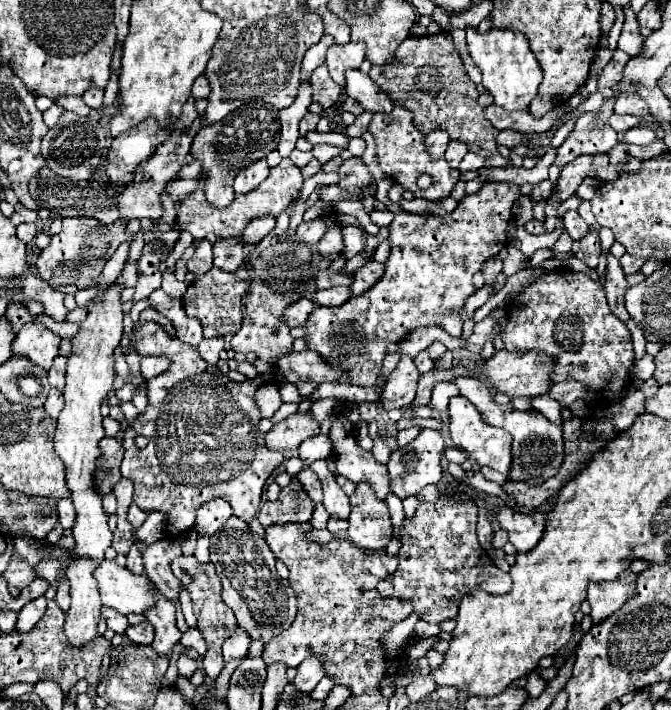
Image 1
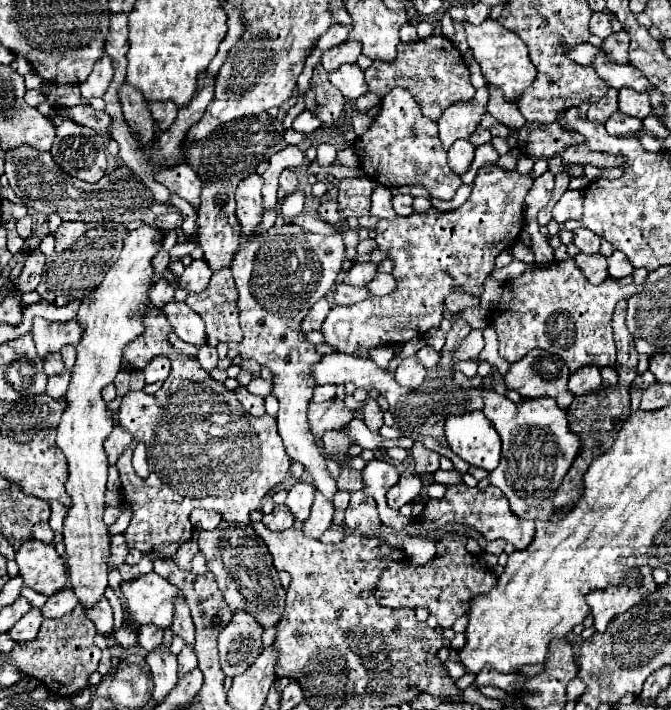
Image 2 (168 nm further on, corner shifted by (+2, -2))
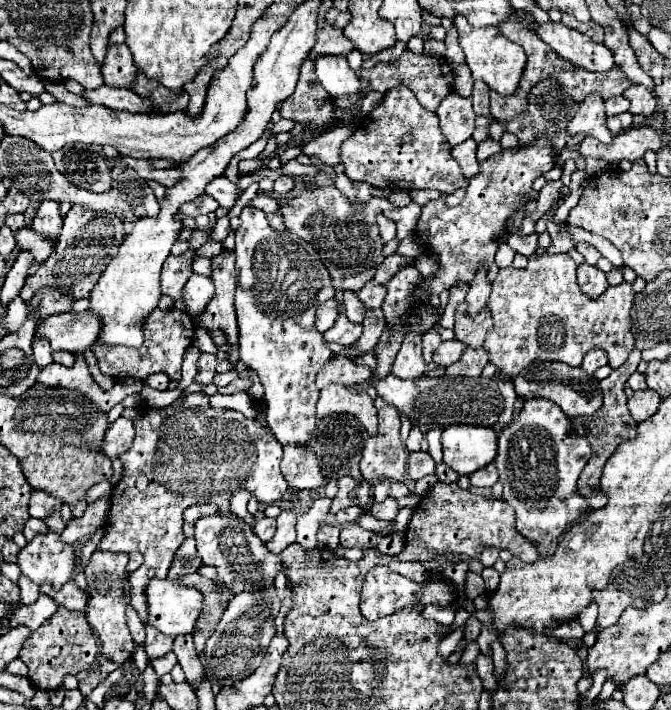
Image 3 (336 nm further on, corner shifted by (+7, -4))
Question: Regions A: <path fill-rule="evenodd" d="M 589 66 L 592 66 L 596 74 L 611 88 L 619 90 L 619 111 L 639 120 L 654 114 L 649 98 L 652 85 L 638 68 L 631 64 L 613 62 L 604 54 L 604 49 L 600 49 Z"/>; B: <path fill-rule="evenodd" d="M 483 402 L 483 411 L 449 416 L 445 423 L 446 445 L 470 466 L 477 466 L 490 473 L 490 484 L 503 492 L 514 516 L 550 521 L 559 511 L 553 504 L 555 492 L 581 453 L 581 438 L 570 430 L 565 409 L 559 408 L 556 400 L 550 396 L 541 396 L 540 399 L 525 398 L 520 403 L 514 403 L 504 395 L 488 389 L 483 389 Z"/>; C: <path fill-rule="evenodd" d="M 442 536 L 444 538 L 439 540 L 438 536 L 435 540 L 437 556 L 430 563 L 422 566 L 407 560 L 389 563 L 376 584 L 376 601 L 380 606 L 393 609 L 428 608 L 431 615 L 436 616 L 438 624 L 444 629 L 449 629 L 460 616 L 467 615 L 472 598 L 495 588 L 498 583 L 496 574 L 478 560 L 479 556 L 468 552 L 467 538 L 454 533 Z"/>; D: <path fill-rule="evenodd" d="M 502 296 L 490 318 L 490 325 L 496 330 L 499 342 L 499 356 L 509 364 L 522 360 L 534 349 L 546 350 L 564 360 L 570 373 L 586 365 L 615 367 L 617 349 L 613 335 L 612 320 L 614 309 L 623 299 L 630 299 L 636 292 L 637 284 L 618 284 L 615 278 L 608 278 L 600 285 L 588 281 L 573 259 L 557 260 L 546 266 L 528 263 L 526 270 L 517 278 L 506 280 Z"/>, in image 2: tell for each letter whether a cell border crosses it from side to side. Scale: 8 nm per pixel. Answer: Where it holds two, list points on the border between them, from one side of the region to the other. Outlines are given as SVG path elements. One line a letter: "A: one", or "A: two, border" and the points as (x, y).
A: two, border (619, 91), (622, 87), (627, 86), (637, 91), (648, 93)
B: two, border (483, 411), (483, 415), (494, 426), (500, 438), (499, 461), (496, 467), (489, 472)
C: one
D: one

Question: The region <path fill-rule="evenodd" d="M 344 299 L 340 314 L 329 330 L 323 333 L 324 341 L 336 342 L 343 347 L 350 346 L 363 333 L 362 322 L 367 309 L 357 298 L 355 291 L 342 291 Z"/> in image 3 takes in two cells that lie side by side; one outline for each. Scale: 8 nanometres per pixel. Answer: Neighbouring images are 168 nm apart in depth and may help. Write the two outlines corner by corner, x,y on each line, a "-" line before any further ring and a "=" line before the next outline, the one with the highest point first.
344,290
342,291
344,299
341,310
344,311
345,316
355,322
362,324
363,319
365,319
365,314
367,309
365,308
363,302
357,298
355,291
=
341,310
333,326
323,333
324,341
336,342
343,347
347,347
360,338
363,333
362,324
351,322
345,315
344,311

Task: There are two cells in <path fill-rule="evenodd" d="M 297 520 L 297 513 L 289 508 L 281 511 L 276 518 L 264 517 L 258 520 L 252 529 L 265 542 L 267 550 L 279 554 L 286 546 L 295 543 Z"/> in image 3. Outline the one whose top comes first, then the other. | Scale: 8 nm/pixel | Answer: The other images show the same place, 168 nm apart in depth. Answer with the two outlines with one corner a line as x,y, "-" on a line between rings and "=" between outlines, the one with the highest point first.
295,510
281,511
276,516
276,531
271,538
271,541
265,543
265,547
273,554
279,554
289,544
294,544
296,541
296,522
298,520
=
264,517
252,527
254,534
261,538
263,542
271,541
276,531
276,518

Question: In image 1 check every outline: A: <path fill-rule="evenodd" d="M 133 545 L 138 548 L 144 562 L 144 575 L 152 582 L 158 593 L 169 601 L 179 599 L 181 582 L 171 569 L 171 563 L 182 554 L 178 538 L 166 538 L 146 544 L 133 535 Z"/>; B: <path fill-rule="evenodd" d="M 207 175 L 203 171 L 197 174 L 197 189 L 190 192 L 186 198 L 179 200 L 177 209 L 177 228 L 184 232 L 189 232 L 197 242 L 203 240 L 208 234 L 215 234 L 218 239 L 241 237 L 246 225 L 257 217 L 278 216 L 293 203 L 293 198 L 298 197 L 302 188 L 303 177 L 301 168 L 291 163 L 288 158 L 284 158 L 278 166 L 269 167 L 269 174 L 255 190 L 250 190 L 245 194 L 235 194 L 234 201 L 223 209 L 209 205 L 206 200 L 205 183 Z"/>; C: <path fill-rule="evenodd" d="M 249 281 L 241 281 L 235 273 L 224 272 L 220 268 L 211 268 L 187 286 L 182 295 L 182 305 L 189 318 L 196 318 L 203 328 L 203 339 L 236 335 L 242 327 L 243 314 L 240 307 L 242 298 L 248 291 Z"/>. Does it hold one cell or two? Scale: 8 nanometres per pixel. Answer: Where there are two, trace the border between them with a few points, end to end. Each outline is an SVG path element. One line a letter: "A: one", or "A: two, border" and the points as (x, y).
A: one
B: one
C: one

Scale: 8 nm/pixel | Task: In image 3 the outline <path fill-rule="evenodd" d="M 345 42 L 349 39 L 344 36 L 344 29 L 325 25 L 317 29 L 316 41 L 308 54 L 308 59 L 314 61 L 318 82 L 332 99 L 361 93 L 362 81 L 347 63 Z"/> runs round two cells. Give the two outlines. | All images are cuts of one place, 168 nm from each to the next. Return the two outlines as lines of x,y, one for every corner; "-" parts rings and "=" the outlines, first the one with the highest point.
330,25
318,28
308,59
317,61
321,57
348,57
345,54
345,42
349,42
349,39
344,36
344,29
=
321,57
314,61
318,82
332,99
352,97
361,93
359,76
349,67
347,57

